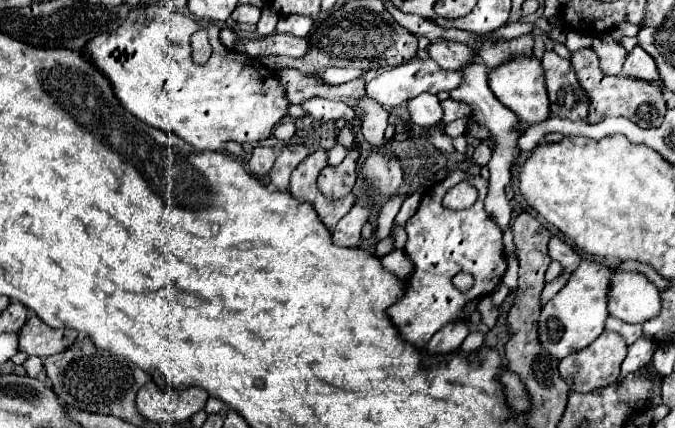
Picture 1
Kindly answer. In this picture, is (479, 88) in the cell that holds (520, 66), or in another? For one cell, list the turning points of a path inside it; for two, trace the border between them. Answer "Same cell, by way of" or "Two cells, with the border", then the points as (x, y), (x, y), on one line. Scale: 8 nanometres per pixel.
Two cells, with the border (490, 69), (488, 82), (491, 91), (493, 91), (495, 97), (505, 107), (508, 107), (515, 113), (518, 122)

